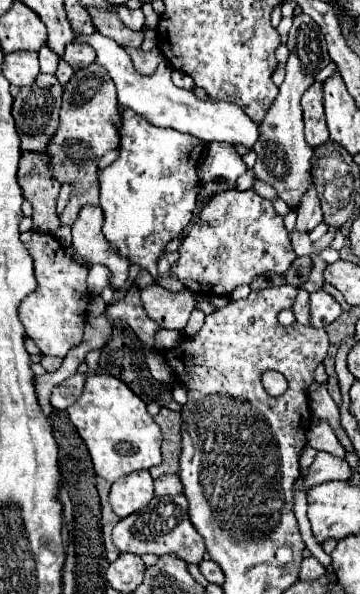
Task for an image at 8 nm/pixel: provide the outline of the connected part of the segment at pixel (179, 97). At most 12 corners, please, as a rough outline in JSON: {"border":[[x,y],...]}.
{"border":[[99,31],[83,35],[117,87],[119,105],[205,143],[253,147],[259,125],[225,101],[201,101],[151,77]]}

